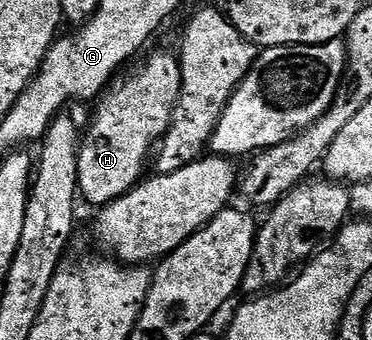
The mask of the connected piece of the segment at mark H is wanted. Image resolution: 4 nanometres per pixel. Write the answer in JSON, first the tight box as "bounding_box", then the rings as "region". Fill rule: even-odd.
{"bounding_box":[78,51,182,209],"region":[[[154,51],[131,75],[124,75],[119,87],[111,86],[97,100],[98,108],[90,119],[90,128],[87,131],[85,128],[80,139],[78,193],[94,209],[124,197],[142,182],[152,152],[170,128],[170,118],[182,92],[182,66],[175,52]]]}

